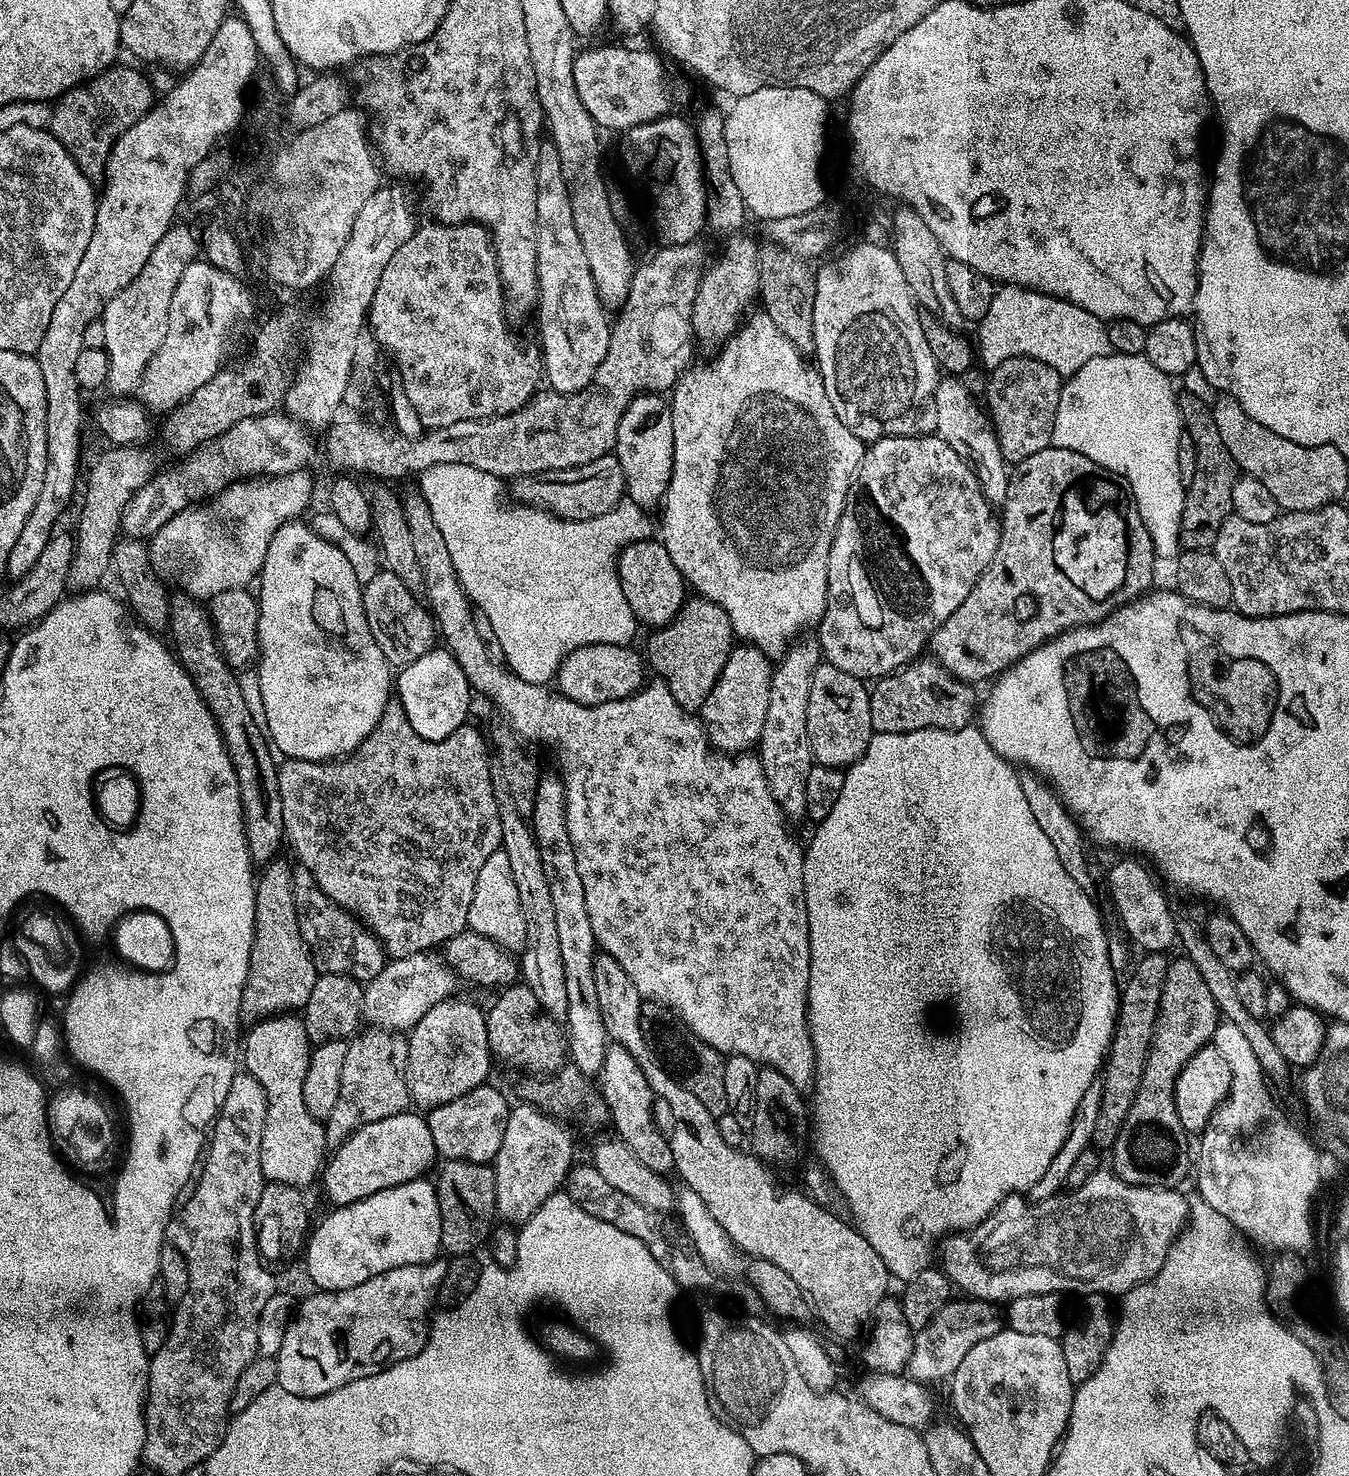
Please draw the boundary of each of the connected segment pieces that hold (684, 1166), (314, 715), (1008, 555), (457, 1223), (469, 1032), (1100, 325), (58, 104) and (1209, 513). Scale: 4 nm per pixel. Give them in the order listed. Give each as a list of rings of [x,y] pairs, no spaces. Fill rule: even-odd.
[[[597,951],[592,962],[598,1010],[602,1014],[609,1041],[630,1050],[630,1058],[634,1058],[634,1062],[642,1066],[642,1074],[646,1074],[646,1082],[650,1082],[653,1097],[659,1103],[661,1100],[672,1115],[672,1132],[667,1133],[668,1145],[674,1154],[672,1167],[675,1175],[678,1174],[684,1179],[681,1180],[683,1187],[694,1190],[694,1194],[698,1194],[698,1198],[706,1202],[706,1210],[714,1214],[714,1222],[718,1222],[718,1226],[726,1230],[737,1249],[743,1253],[749,1252],[749,1257],[782,1266],[782,1270],[786,1270],[786,1274],[790,1274],[790,1278],[794,1278],[794,1282],[802,1286],[802,1290],[812,1302],[815,1315],[820,1315],[821,1322],[834,1335],[841,1336],[844,1340],[858,1335],[859,1332],[861,1335],[871,1321],[872,1311],[878,1306],[878,1302],[882,1302],[890,1292],[890,1273],[886,1262],[878,1258],[878,1250],[874,1250],[874,1246],[870,1246],[870,1242],[866,1242],[863,1234],[847,1219],[839,1220],[835,1211],[815,1204],[812,1197],[803,1191],[791,1192],[788,1188],[779,1188],[772,1177],[773,1169],[759,1156],[748,1150],[742,1152],[739,1147],[728,1145],[720,1137],[717,1117],[712,1116],[710,1110],[706,1110],[706,1106],[702,1106],[702,1102],[698,1102],[698,1098],[694,1098],[694,1094],[690,1094],[690,1090],[686,1090],[686,1086],[680,1084],[654,1051],[646,1035],[645,1025],[640,1022],[642,997],[634,982],[630,982],[626,970],[622,970],[622,966],[618,966],[618,962],[614,962],[610,954],[601,951]]]
[[[293,522],[283,524],[270,540],[268,553],[260,568],[258,585],[258,603],[260,617],[258,618],[258,675],[262,690],[262,706],[266,710],[267,737],[271,744],[282,750],[285,758],[290,760],[338,760],[349,756],[366,737],[378,726],[386,706],[394,696],[394,668],[382,654],[378,642],[374,642],[374,634],[370,634],[370,626],[366,622],[366,614],[362,606],[362,585],[354,574],[354,566],[346,559],[346,554],[338,550],[330,542],[317,535],[307,523]]]
[[[1051,446],[1038,450],[1038,454],[1030,454],[1030,458],[1026,458],[1021,464],[1017,464],[1011,469],[1002,511],[1004,511],[1004,516],[1002,512],[999,517],[1000,541],[990,566],[986,566],[986,570],[976,579],[966,602],[962,602],[962,606],[958,606],[958,610],[954,610],[954,614],[950,614],[950,618],[946,618],[946,622],[942,626],[938,626],[938,630],[934,630],[930,641],[930,652],[934,659],[952,676],[969,682],[991,681],[1000,673],[1005,672],[1014,662],[1021,660],[1027,652],[1042,646],[1047,640],[1061,636],[1071,628],[1080,628],[1084,624],[1097,624],[1099,620],[1105,620],[1114,609],[1145,595],[1153,587],[1152,571],[1155,570],[1156,563],[1158,563],[1152,539],[1142,522],[1142,514],[1138,514],[1138,506],[1132,492],[1128,489],[1128,484],[1118,474],[1114,474],[1110,470],[1098,466],[1090,458],[1086,458],[1086,454]],[[1063,536],[1064,568],[1056,561],[1056,540],[1062,539]]]
[[[444,1160],[440,1173],[434,1176],[438,1210],[440,1211],[440,1247],[452,1256],[464,1256],[489,1239],[496,1214],[496,1170],[492,1164],[465,1160]]]
[[[449,998],[431,1007],[407,1035],[406,1080],[409,1101],[429,1112],[484,1084],[490,1072],[488,1024],[485,1011],[466,1000]]]
[[[997,287],[986,314],[975,328],[974,348],[979,363],[981,360],[988,370],[1015,356],[1025,356],[1050,366],[1061,378],[1067,378],[1082,370],[1090,358],[1107,356],[1112,351],[1105,321],[1090,314],[1090,310],[1082,310],[1082,306],[1074,306],[1069,300],[1029,288]]]
[[[113,66],[78,88],[71,88],[51,105],[50,131],[89,178],[103,177],[112,144],[154,105],[152,84],[136,68]]]
[[[1192,392],[1179,393],[1180,423],[1183,431],[1194,442],[1194,479],[1187,484],[1184,490],[1184,505],[1182,506],[1182,522],[1180,523],[1180,543],[1185,549],[1211,549],[1218,538],[1218,530],[1222,530],[1222,522],[1233,515],[1232,491],[1238,475],[1238,469],[1230,450],[1226,450],[1226,442],[1222,442],[1222,434],[1218,434],[1218,425],[1214,423],[1211,403]]]

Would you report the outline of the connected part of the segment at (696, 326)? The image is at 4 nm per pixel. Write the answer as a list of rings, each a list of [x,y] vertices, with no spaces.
[[[732,236],[724,244],[720,257],[705,267],[692,307],[692,334],[697,341],[719,346],[740,327],[749,311],[748,303],[757,299],[758,248],[744,236]]]

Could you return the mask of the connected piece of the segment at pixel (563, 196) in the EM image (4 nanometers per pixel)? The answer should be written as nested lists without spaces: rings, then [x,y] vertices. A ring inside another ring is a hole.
[[[550,142],[541,143],[536,159],[536,286],[540,348],[544,351],[542,372],[548,375],[547,387],[551,391],[569,396],[588,385],[594,378],[594,370],[602,366],[606,346],[610,346],[612,329],[609,313],[601,304],[594,280],[590,278],[590,265],[582,251],[582,238],[578,238],[578,230],[574,230],[574,210],[570,210],[570,194],[566,190],[566,178],[562,178],[562,162],[558,162],[558,150]]]

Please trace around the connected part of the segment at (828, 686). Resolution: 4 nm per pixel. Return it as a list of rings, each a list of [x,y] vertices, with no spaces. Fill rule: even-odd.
[[[822,662],[810,678],[810,702],[806,702],[806,734],[812,747],[812,759],[827,768],[848,769],[855,760],[864,756],[866,746],[874,735],[870,722],[870,688],[857,676],[838,670],[838,666]]]

